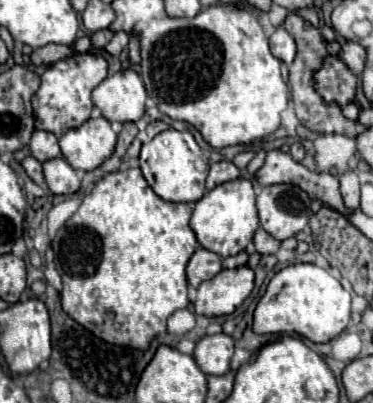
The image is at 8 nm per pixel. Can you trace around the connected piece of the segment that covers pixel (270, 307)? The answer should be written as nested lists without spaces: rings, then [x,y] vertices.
[[[290,265],[278,271],[266,287],[264,297],[254,311],[254,333],[298,333],[314,343],[328,343],[338,337],[350,323],[350,293],[340,281],[312,265]]]

